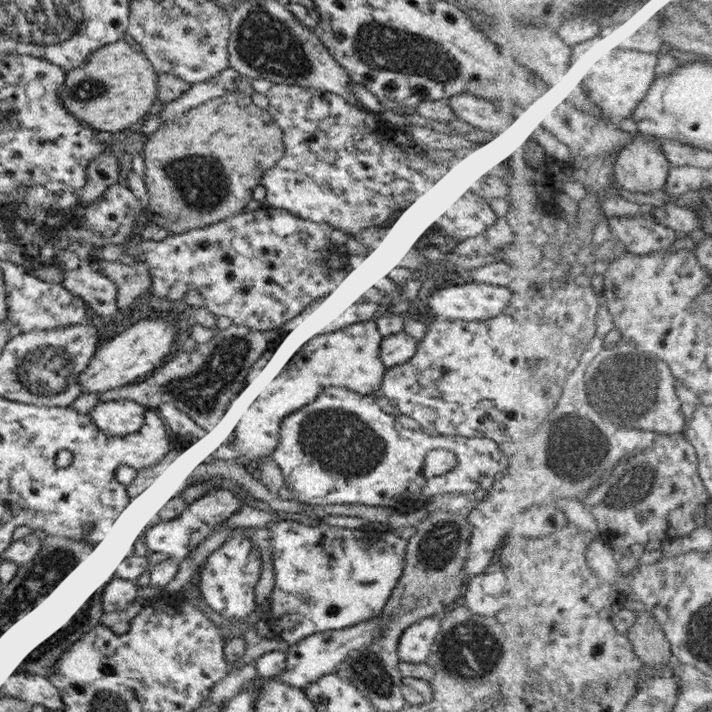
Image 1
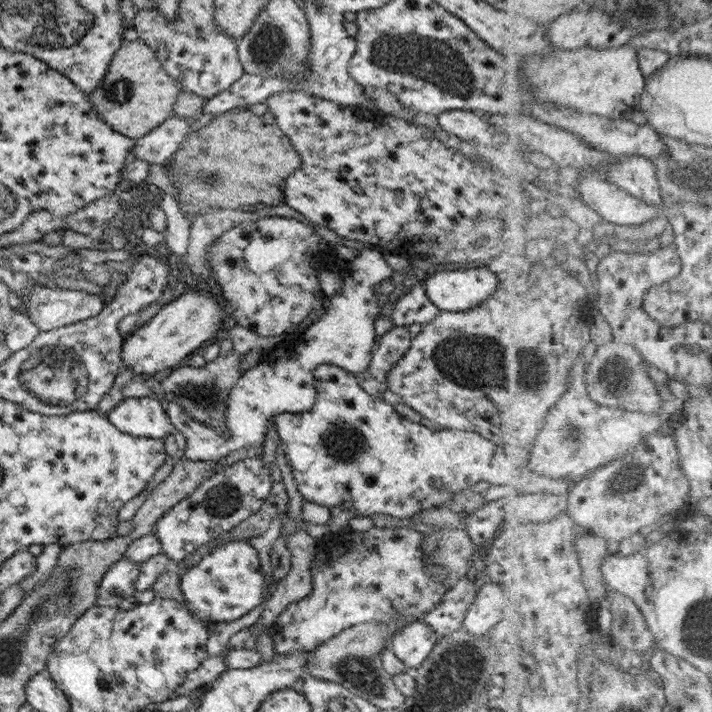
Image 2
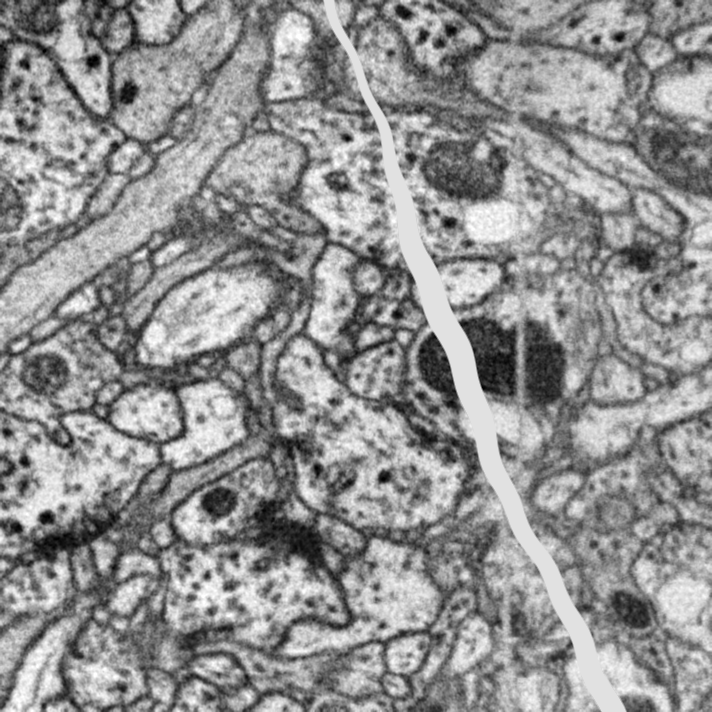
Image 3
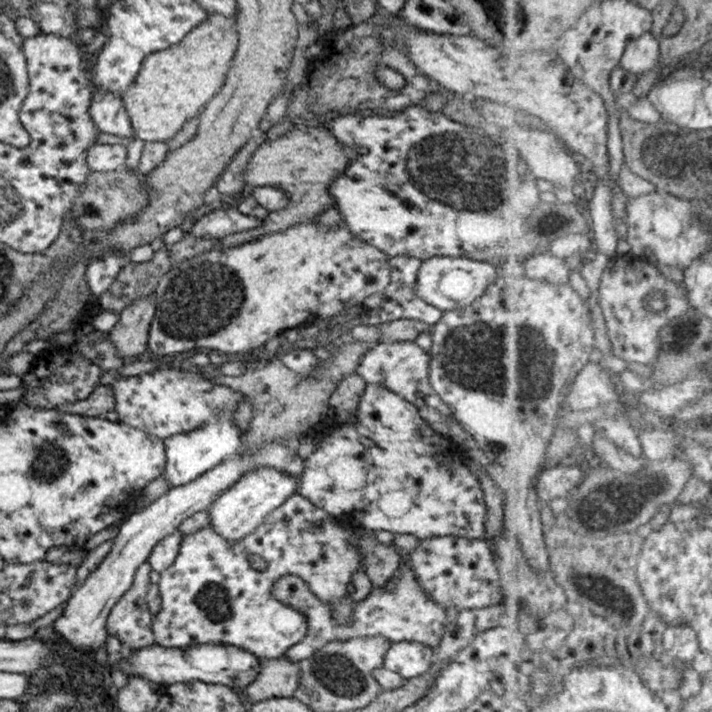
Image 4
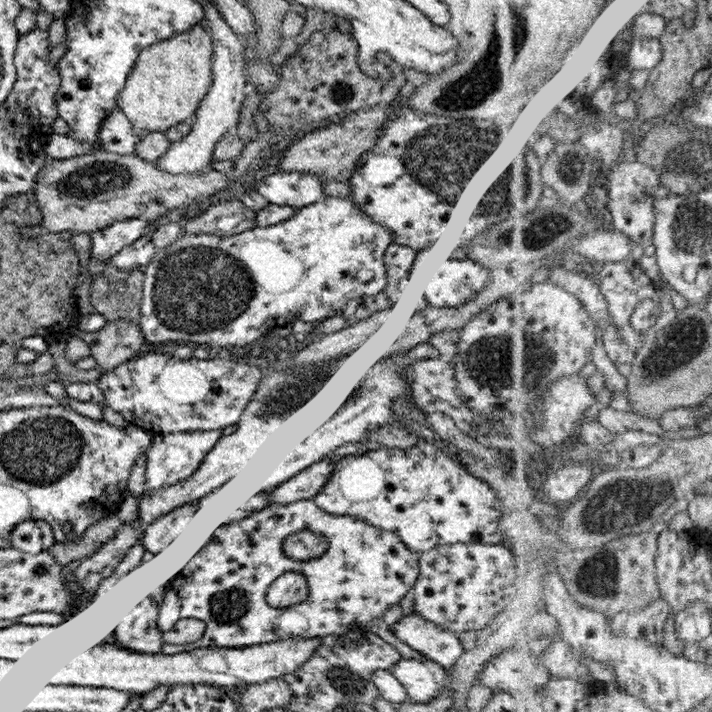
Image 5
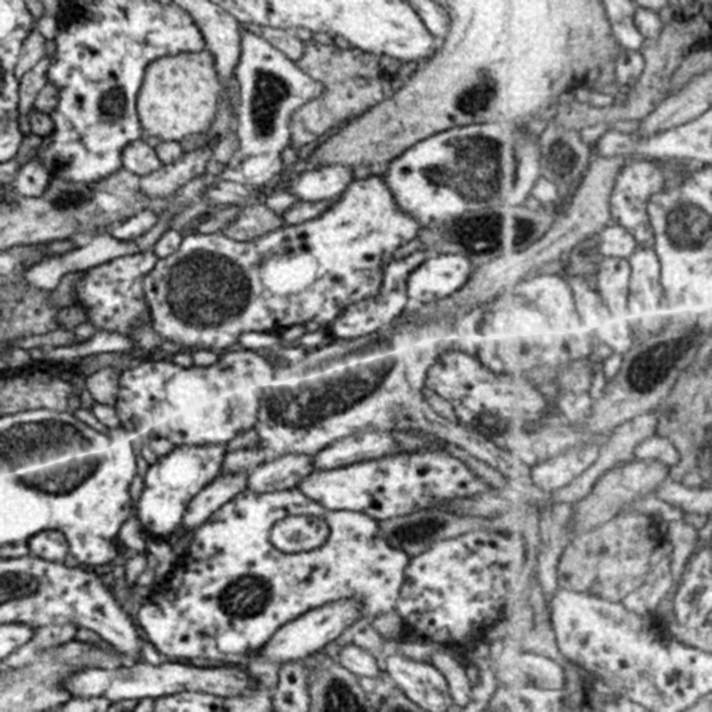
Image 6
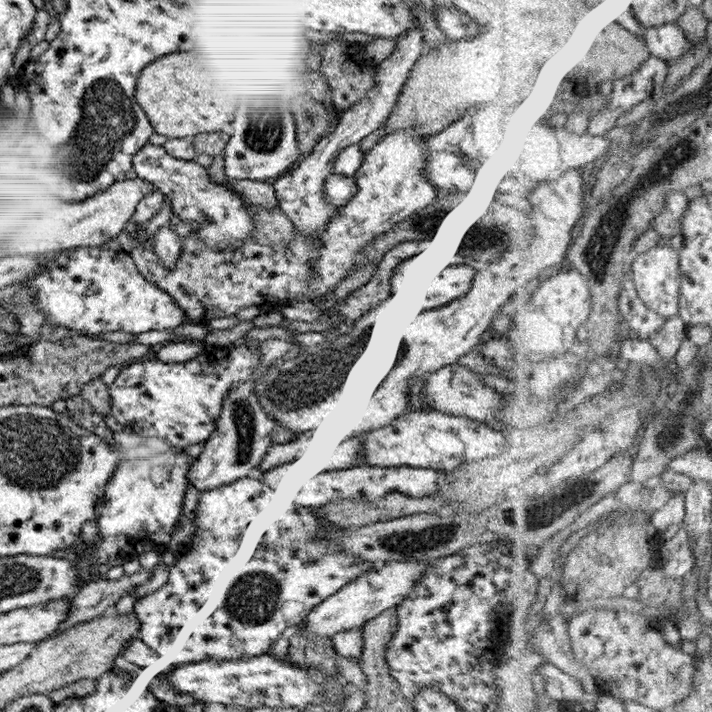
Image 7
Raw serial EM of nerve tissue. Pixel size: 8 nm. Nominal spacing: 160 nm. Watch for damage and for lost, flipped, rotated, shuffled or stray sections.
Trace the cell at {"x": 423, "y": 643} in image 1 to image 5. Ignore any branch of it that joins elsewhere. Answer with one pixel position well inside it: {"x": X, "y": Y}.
{"x": 421, "y": 678}

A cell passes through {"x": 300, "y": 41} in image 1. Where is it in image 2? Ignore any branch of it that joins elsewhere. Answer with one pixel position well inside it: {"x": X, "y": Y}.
{"x": 277, "y": 44}

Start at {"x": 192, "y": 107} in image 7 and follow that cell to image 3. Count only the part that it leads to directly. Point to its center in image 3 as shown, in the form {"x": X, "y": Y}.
{"x": 149, "y": 84}

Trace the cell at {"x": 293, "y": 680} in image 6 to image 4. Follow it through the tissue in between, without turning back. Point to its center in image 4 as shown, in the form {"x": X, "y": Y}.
{"x": 339, "y": 678}

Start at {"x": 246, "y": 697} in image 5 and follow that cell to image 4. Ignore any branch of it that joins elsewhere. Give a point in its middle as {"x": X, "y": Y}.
{"x": 279, "y": 678}

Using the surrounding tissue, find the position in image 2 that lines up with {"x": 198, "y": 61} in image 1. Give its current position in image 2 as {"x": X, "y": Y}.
{"x": 207, "y": 70}

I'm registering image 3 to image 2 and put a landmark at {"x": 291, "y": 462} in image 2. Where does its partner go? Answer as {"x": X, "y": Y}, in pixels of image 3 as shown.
{"x": 286, "y": 464}

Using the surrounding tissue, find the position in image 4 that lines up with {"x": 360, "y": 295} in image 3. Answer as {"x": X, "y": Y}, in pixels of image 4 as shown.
{"x": 370, "y": 291}

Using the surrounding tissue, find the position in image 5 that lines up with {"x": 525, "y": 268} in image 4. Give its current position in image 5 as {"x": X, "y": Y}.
{"x": 530, "y": 273}

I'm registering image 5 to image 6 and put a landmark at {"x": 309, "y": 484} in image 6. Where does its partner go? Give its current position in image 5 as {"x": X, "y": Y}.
{"x": 314, "y": 493}

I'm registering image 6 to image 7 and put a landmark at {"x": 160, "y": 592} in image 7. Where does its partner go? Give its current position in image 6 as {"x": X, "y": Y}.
{"x": 168, "y": 594}

